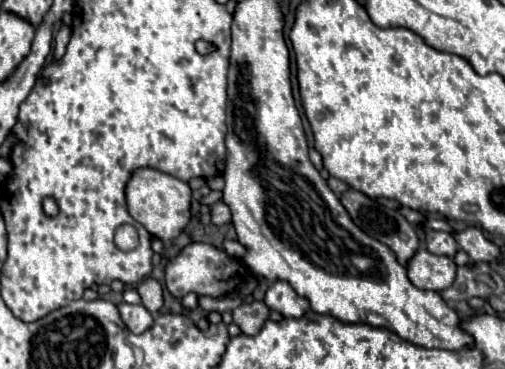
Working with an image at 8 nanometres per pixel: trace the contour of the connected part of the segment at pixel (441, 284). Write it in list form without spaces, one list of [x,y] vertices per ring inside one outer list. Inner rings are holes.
[[[418,250],[408,262],[408,278],[422,290],[446,290],[456,278],[456,264],[448,256]]]

